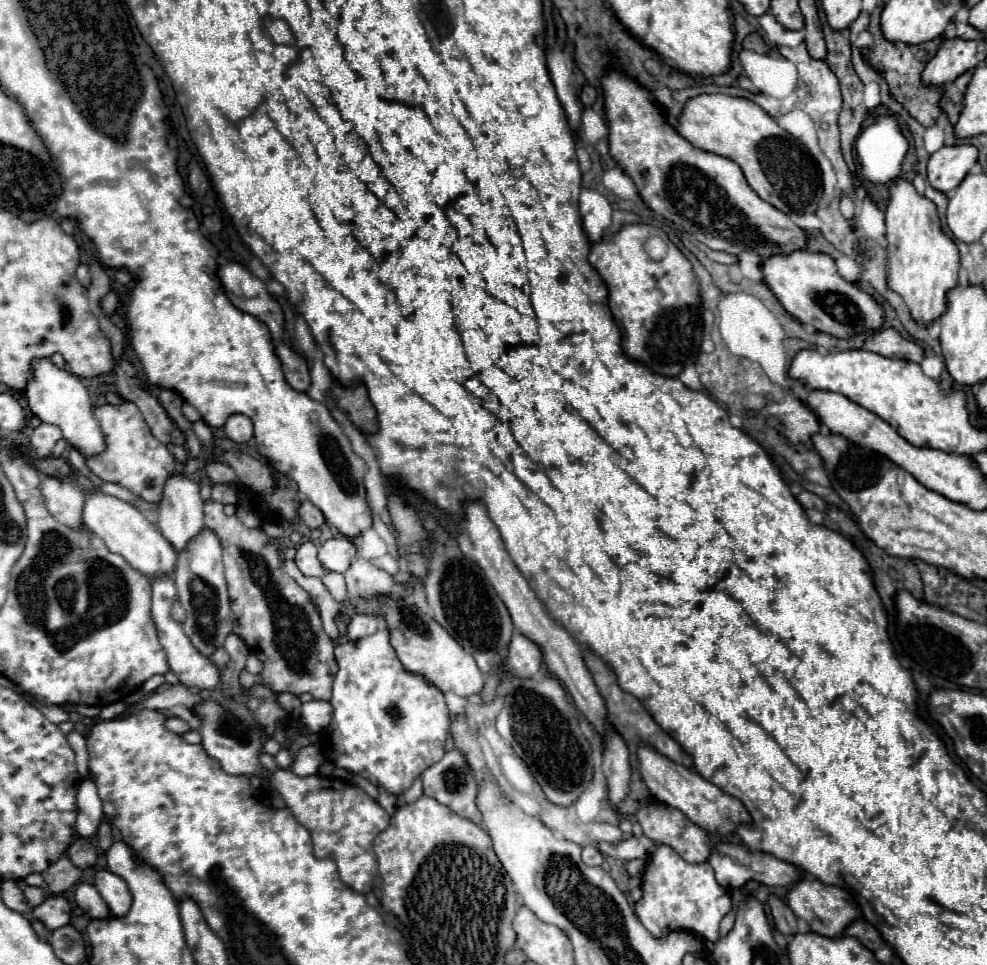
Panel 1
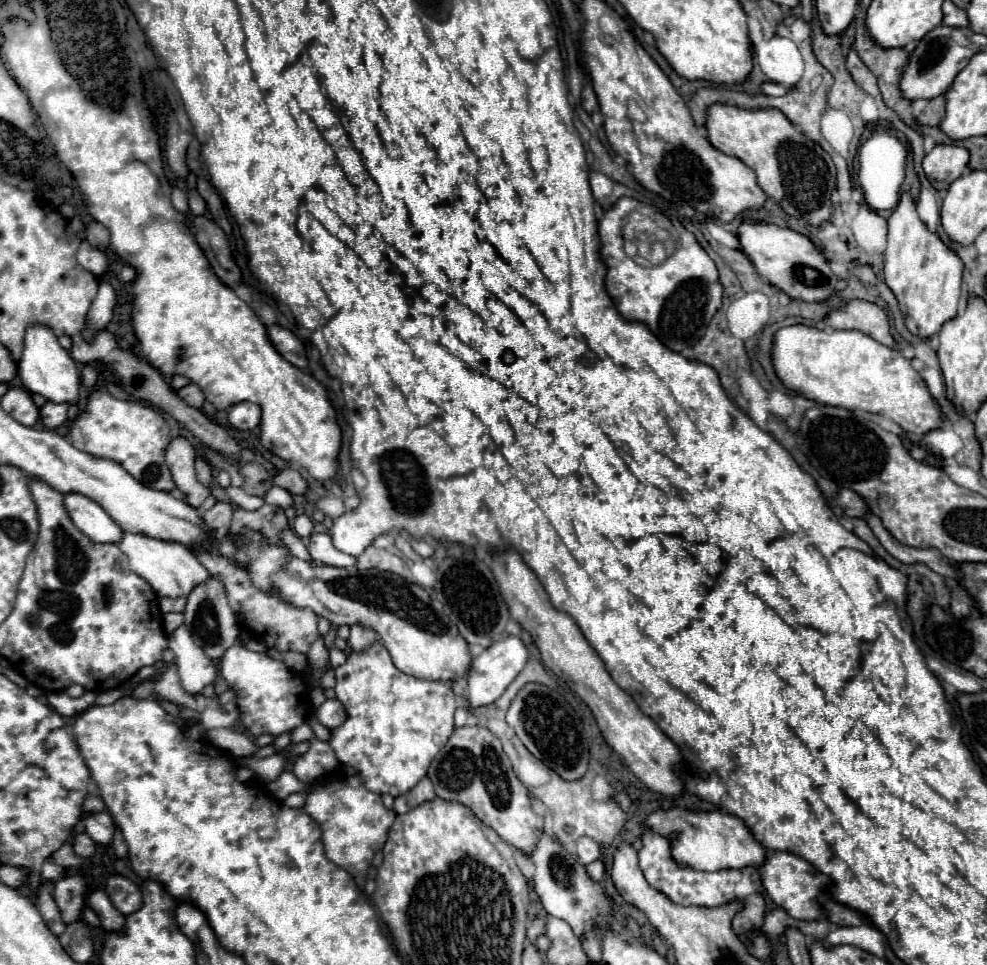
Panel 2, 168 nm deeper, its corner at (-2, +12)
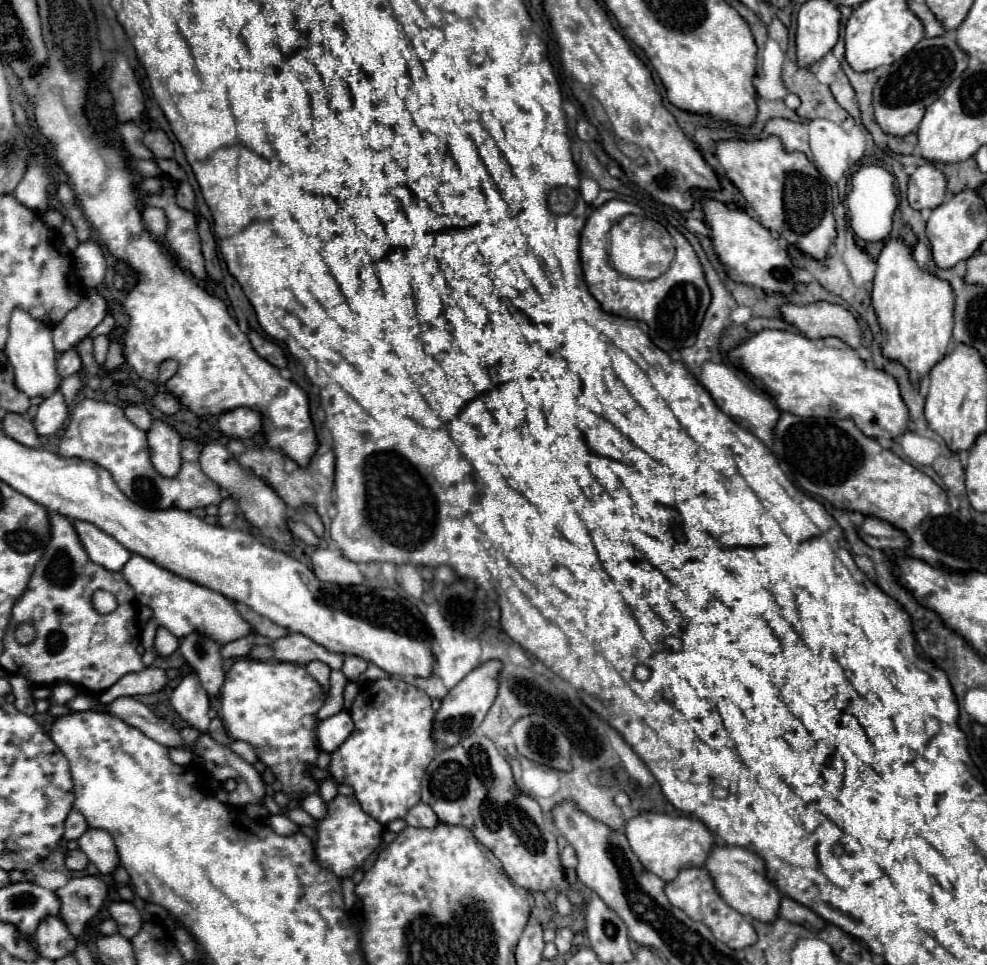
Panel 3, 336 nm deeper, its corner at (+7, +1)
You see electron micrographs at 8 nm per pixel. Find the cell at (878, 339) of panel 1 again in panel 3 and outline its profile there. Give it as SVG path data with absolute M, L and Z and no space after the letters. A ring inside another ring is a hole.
M816 301L810 305L780 305L780 315L786 323L800 329L810 339L838 337L850 347L862 343L862 331L854 315L842 307L826 301Z

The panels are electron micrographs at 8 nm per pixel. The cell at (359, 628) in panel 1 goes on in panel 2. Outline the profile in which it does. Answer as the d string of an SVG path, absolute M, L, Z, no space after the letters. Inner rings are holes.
M363 624L351 626L351 636L349 636L351 650L363 650L363 648L371 646L375 640L377 640L377 632L373 628L363 626Z

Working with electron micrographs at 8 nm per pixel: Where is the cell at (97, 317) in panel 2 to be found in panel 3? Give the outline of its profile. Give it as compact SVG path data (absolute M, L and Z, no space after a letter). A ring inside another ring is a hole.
M72 347L72 349L66 351L66 353L62 353L60 359L58 359L58 363L56 363L56 371L58 371L60 379L66 379L66 377L78 373L80 369L82 369L82 361L80 361L80 357L78 357L76 347Z

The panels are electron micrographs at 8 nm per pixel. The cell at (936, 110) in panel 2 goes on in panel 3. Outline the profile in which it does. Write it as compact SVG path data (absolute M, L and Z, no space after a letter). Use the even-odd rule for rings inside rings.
M910 133L908 137L890 137L888 147L898 155L912 155L916 151L916 133Z

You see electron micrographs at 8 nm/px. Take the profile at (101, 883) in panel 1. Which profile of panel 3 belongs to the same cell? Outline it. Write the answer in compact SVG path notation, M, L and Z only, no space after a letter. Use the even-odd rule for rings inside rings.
M126 901L112 903L108 913L118 923L118 929L120 929L122 937L132 939L134 935L138 935L140 927L142 927L142 917L140 917L138 909L132 903L126 903Z

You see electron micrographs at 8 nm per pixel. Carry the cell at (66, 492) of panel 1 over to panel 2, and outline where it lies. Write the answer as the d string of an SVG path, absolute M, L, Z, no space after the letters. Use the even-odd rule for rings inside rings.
M69 492L69 494L63 494L63 504L73 524L83 534L93 538L93 542L119 542L121 540L123 530L89 496Z

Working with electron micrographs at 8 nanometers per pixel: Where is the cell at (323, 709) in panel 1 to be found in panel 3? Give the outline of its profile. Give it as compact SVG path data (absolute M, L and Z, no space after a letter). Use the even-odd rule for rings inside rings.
M340 711L340 713L324 719L318 729L318 739L320 739L322 751L334 753L350 737L352 731L354 731L354 721L348 711Z

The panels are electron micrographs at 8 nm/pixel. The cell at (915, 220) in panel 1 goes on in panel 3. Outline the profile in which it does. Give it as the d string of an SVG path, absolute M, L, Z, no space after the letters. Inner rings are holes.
M898 237L888 241L878 257L872 287L872 305L882 329L882 355L886 359L902 363L908 371L910 383L916 385L948 353L954 311L952 287L946 281L940 281L938 277L922 271L916 265L910 249L906 249L902 239Z

